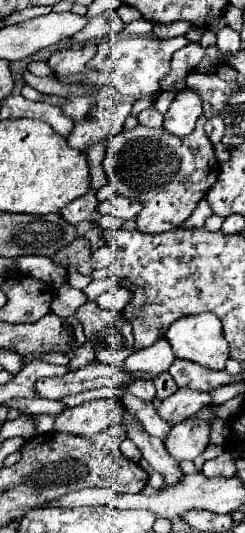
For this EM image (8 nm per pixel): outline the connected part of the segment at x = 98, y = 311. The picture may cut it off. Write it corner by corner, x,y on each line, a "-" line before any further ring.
85,302
85,304
75,312
75,318
83,324
87,340
93,342
93,334
113,328
113,330
125,334
127,348
133,352
133,328
131,328
131,324
129,324
127,320
117,320
117,318
123,318
121,314
103,310
103,308
99,308
95,302

